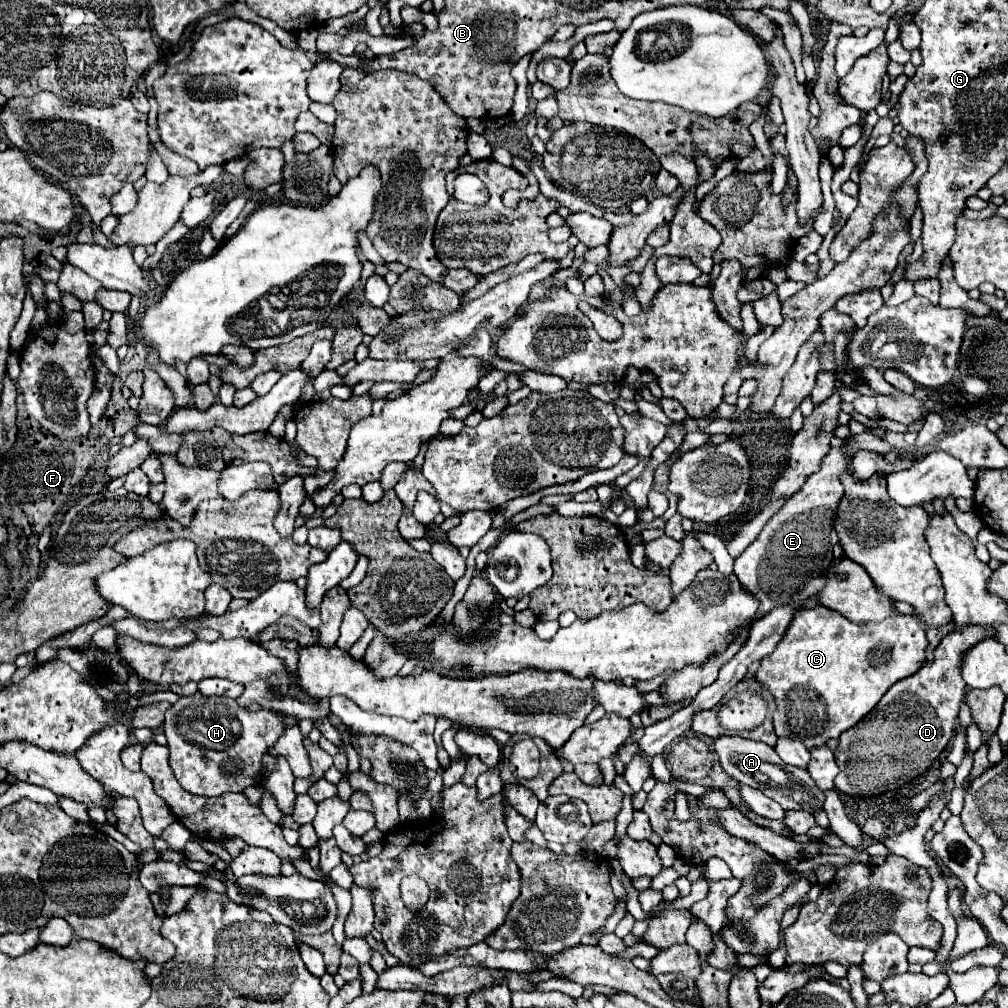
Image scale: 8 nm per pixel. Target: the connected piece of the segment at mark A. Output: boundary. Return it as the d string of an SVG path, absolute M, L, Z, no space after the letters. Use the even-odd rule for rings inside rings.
M720 735L714 739L714 751L718 755L718 761L722 765L722 769L732 777L738 779L740 783L750 783L750 787L760 789L766 797L774 799L776 803L780 803L784 809L804 809L804 811L816 811L822 809L824 803L824 793L816 787L816 783L812 781L812 777L808 775L808 771L786 765L774 751L774 747L762 743L762 741L752 741L752 739L744 739L738 735ZM780 769L786 771L786 779L782 777Z

